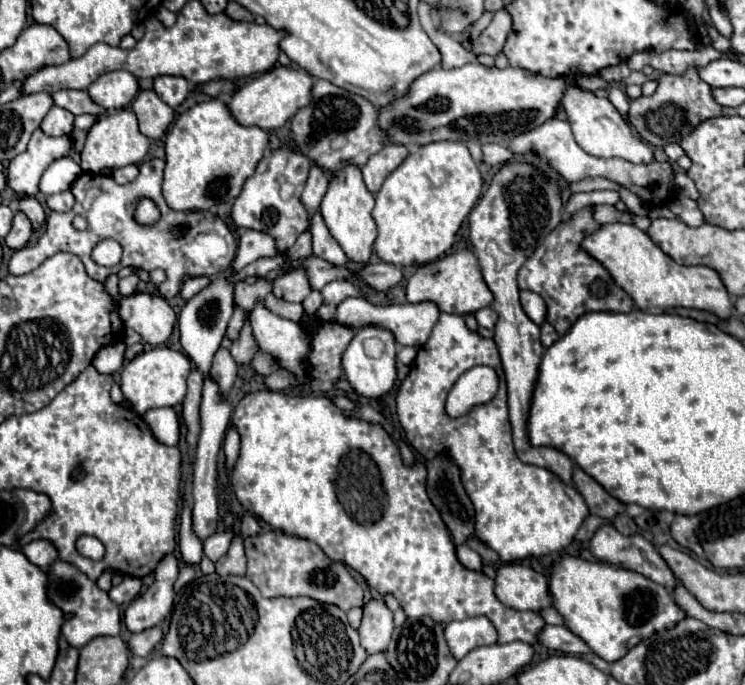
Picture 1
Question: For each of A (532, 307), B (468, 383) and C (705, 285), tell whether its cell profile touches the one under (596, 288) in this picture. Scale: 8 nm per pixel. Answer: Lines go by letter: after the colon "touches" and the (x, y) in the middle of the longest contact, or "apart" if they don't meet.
A: touches (540, 296)
B: apart
C: touches (606, 268)

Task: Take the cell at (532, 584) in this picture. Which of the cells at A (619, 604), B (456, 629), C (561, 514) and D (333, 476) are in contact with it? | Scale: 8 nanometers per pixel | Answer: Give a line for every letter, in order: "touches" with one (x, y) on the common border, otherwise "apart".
A: touches (550, 591)
B: apart
C: touches (512, 562)
D: touches (510, 606)

